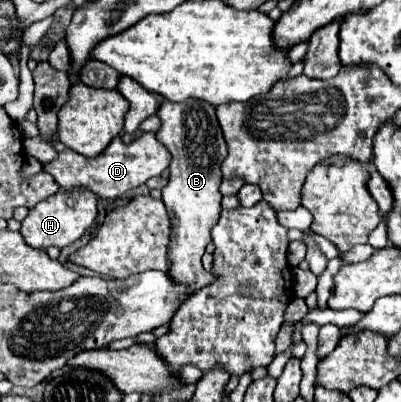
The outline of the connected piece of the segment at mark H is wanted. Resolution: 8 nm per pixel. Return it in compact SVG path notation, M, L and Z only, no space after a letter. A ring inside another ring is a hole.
M75 192L75 204L69 206L67 204L67 194L53 194L47 200L39 202L35 208L29 210L27 218L21 222L21 234L25 238L25 242L33 248L49 248L49 246L57 246L57 248L65 248L69 244L73 244L75 240L79 240L89 226L95 222L97 216L97 198L93 192Z

